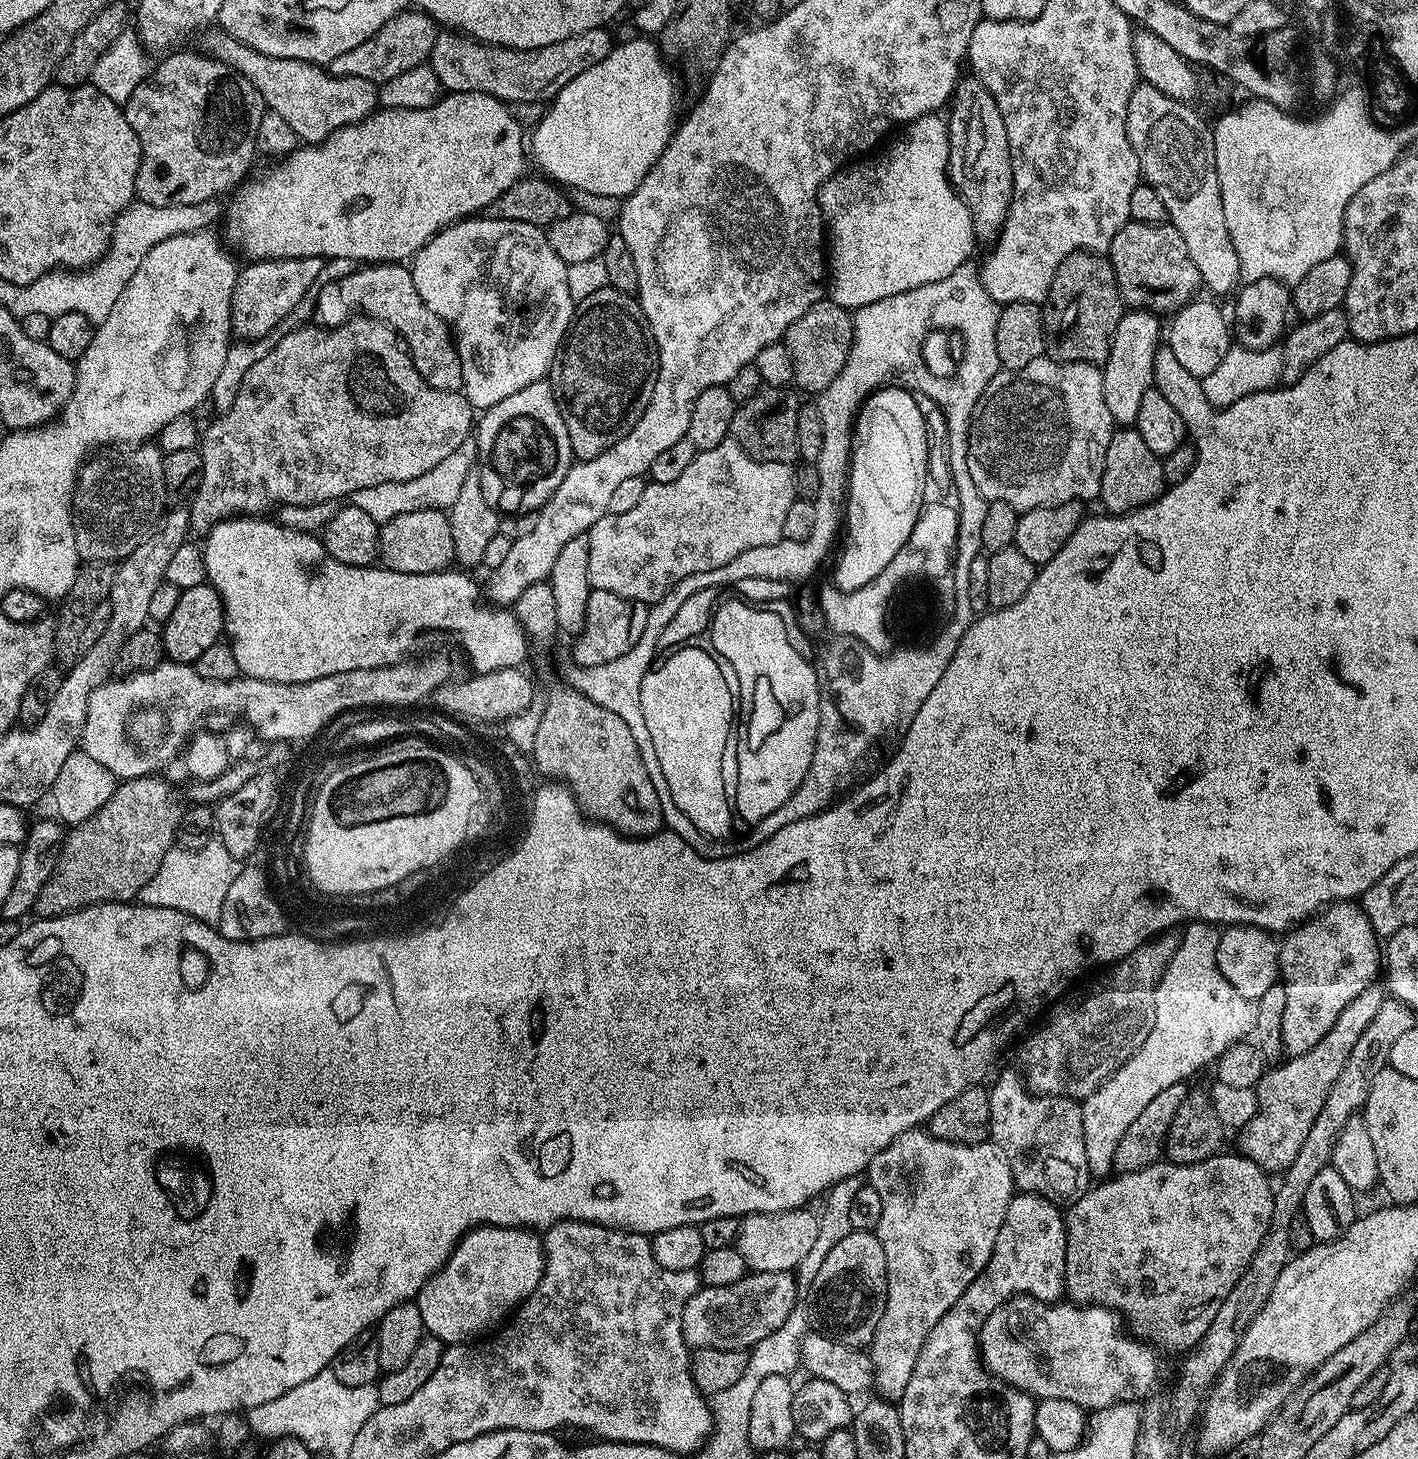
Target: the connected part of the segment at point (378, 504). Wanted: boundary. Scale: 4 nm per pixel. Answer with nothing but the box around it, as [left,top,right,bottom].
[350,438,476,525]

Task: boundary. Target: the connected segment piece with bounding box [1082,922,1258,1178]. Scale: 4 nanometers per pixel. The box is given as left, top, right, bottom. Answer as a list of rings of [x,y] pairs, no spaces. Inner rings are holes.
[[[1203,922],[1189,923],[1183,929],[1180,949],[1174,954],[1174,958],[1170,958],[1170,966],[1166,966],[1160,984],[1156,987],[1156,1017],[1154,1030],[1150,1030],[1150,1038],[1146,1038],[1140,1049],[1109,1080],[1105,1080],[1098,1090],[1094,1090],[1094,1094],[1083,1101],[1082,1130],[1086,1142],[1086,1162],[1093,1177],[1104,1178],[1113,1171],[1118,1142],[1122,1142],[1122,1136],[1126,1134],[1128,1127],[1136,1121],[1138,1114],[1142,1114],[1142,1110],[1146,1110],[1146,1106],[1150,1106],[1150,1102],[1154,1102],[1154,1097],[1160,1091],[1166,1090],[1166,1086],[1185,1081],[1188,1078],[1186,1076],[1194,1075],[1203,1064],[1215,1065],[1227,1048],[1247,1041],[1255,1033],[1258,1022],[1256,1001],[1238,994],[1238,990],[1234,990],[1234,986],[1226,982],[1222,970],[1218,970],[1216,965],[1220,934],[1221,929],[1217,925]]]

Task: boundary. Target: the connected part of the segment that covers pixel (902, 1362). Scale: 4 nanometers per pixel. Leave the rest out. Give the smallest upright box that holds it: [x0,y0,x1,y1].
[866,1127,1014,1402]

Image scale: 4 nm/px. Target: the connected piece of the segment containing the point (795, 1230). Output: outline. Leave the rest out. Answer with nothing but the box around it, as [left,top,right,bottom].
[734,1207,820,1272]

